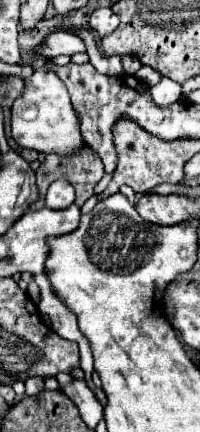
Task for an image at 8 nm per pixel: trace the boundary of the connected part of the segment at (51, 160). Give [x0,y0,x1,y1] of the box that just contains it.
[29,144,103,210]

